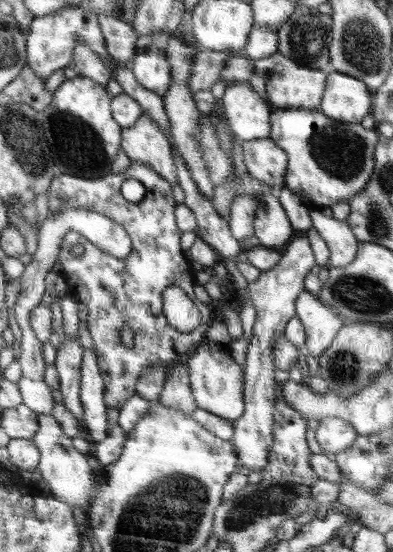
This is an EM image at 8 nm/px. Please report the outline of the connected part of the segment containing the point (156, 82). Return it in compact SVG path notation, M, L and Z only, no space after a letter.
M154 45L138 51L131 68L139 84L163 96L171 85L171 68L165 51Z

